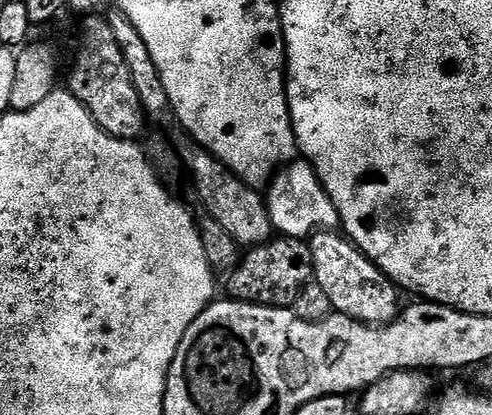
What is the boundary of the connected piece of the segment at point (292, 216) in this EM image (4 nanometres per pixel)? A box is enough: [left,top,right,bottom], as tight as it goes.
[266,158,340,241]

